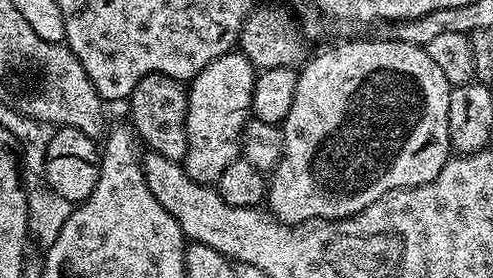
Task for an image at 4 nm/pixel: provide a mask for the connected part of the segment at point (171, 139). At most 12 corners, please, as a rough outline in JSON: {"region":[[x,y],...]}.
{"region":[[141,79],[128,100],[134,134],[182,163],[188,149],[183,80]]}

